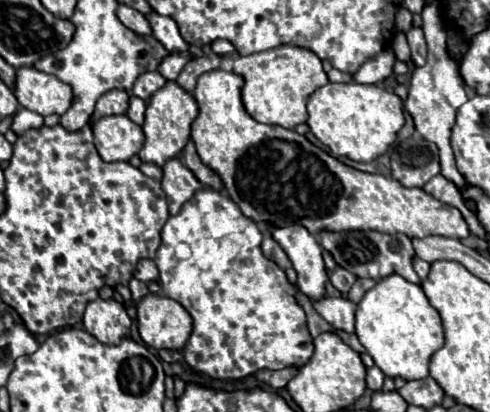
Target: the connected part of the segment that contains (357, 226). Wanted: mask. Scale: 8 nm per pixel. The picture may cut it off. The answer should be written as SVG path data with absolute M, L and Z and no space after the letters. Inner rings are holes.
M212 70L198 78L194 98L198 102L200 114L192 124L190 138L196 144L196 152L200 160L212 168L220 180L224 192L232 202L238 204L244 216L254 220L258 226L304 226L310 234L318 234L322 230L328 232L344 232L344 230L376 230L384 234L406 234L408 238L426 238L426 236L448 236L448 238L466 238L470 234L462 214L444 206L440 200L424 194L422 188L404 188L390 176L360 172L352 166L342 164L322 148L314 146L310 140L300 136L294 130L286 130L278 126L278 136L274 126L256 122L244 108L240 90L244 86L242 76L224 70Z

